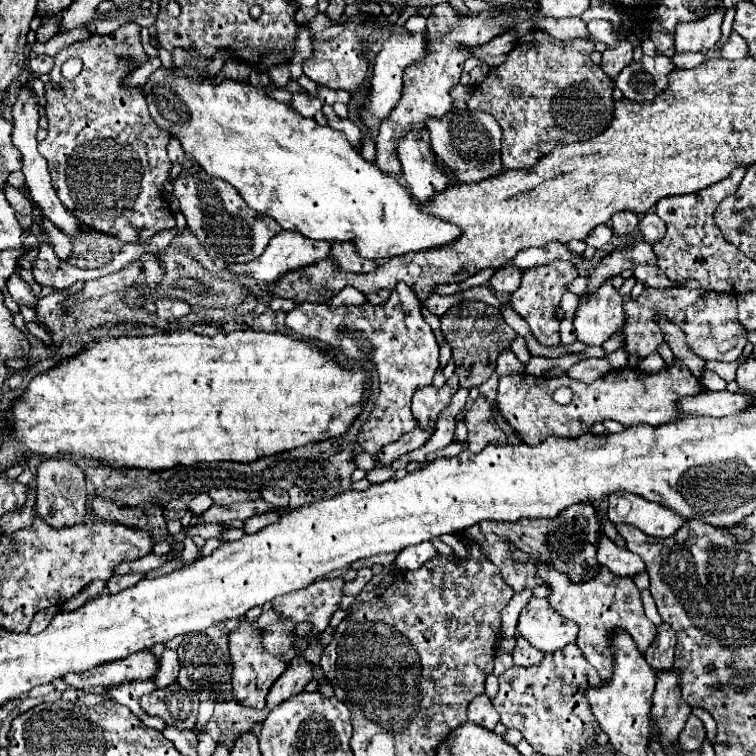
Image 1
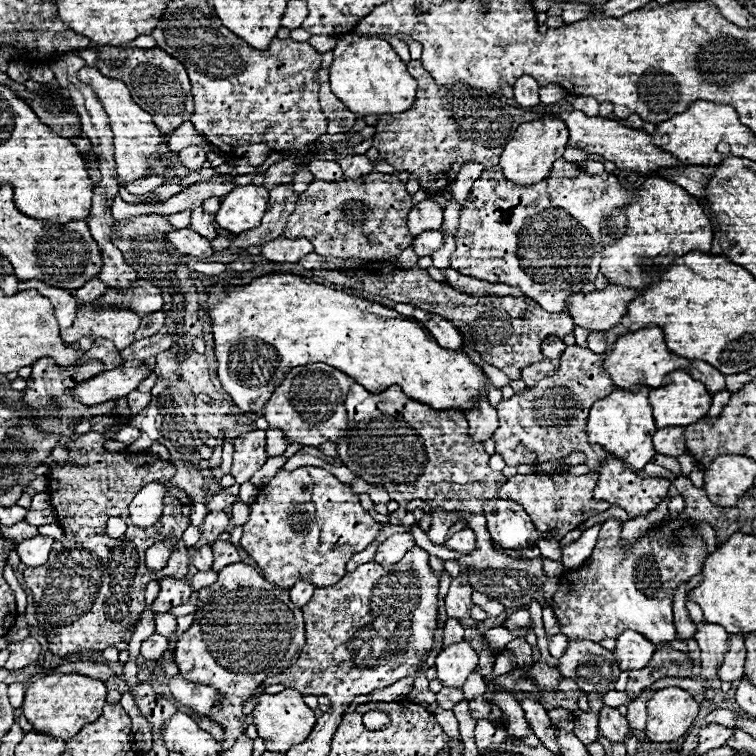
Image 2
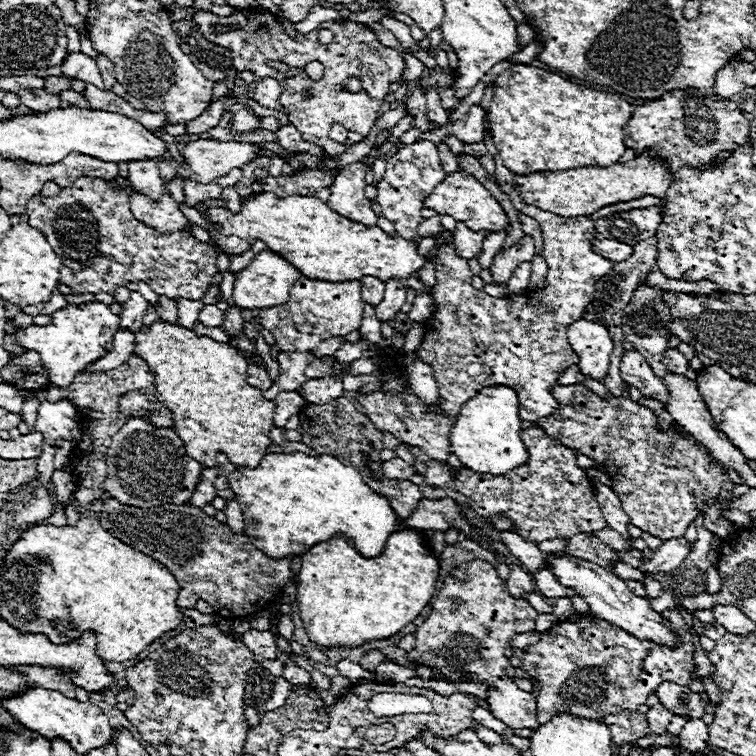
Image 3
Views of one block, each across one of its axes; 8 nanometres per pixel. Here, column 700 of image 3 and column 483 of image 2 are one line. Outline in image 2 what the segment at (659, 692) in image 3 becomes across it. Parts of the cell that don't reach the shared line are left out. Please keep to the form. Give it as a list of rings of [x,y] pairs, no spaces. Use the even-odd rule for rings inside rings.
[[[482,696],[470,700],[468,704],[470,704],[470,714],[472,714],[474,720],[482,720],[482,718],[488,716],[488,712],[490,712],[490,706],[488,706],[488,702],[486,702]]]

